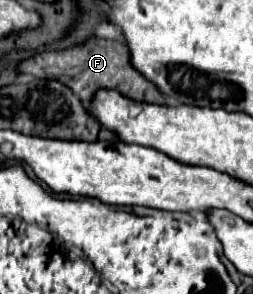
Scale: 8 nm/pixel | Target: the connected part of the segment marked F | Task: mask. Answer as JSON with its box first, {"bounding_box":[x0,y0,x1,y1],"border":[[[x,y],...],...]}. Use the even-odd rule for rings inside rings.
{"bounding_box":[19,39,165,105],"border":[[[89,39],[81,47],[65,49],[65,51],[51,51],[51,53],[39,53],[19,65],[19,73],[29,73],[39,79],[57,79],[63,85],[71,87],[73,93],[83,101],[83,105],[89,105],[95,91],[99,89],[115,89],[123,97],[135,99],[135,101],[149,101],[149,103],[165,103],[163,93],[143,75],[135,69],[131,69],[131,55],[127,45],[119,41],[109,39]],[[145,81],[145,89],[143,89]]]}

